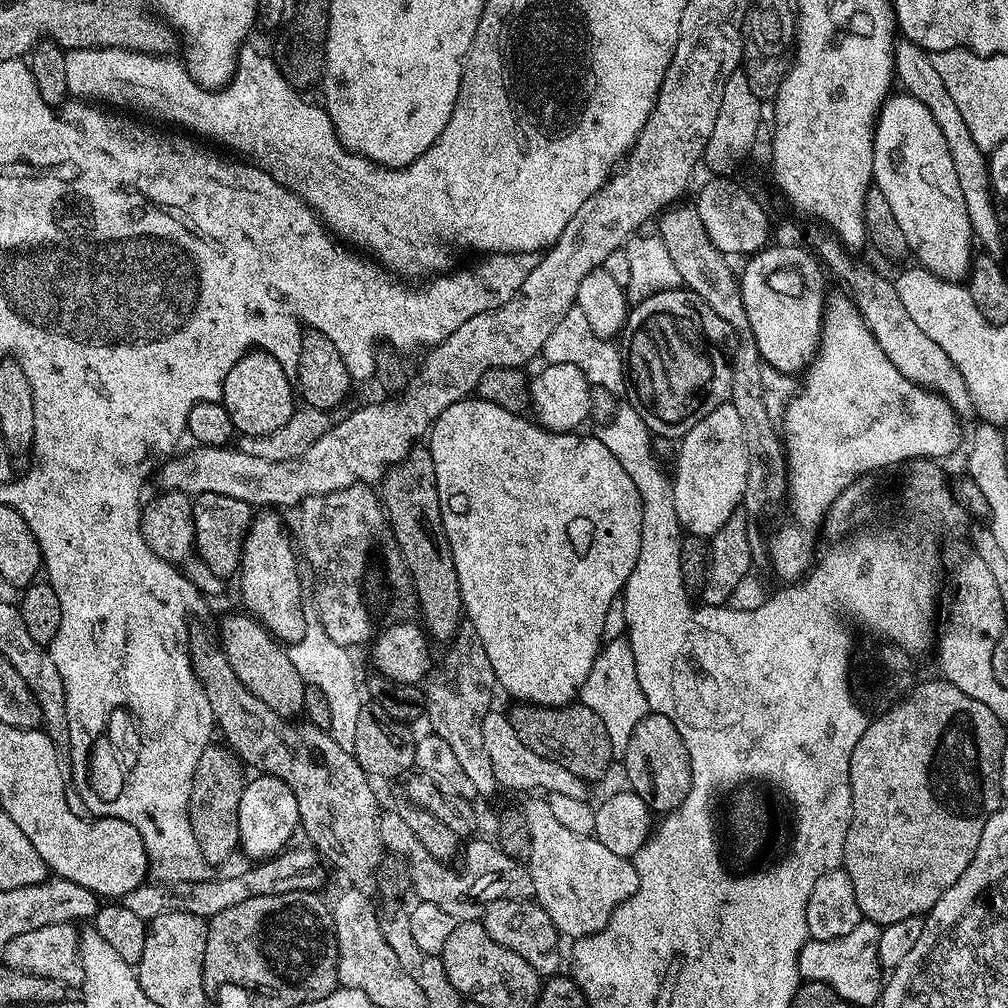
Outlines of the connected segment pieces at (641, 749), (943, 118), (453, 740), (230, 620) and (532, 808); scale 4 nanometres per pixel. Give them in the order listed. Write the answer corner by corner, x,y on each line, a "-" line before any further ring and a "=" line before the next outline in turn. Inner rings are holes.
649,711
647,716
634,726
634,734
630,734
630,742
626,742
626,750
622,754
624,772
628,775
631,791
646,802
653,813
667,814
682,806
682,798
690,794
692,785
692,767
690,754
686,750
686,742
682,742
682,734
662,714
=
900,38
896,41
894,64
895,79
899,87
901,84
904,87
901,89
907,95
918,98
918,102
922,102
922,106
926,106
926,110
934,114
934,122
938,122
938,127
942,130
942,138
946,138
946,146
950,146
950,158
954,162
954,171
958,177
958,187
962,190
962,198
966,198
966,214
970,214
973,237
978,241
979,247
980,244
984,247
981,249
987,255
999,257
1000,251
1004,248
1004,228
1000,225
999,214
996,213
997,201
994,199
992,179
988,173
988,156
970,135
970,126
966,126
966,118
962,118
962,110
958,110
954,98
950,98
950,90
946,90
946,82
942,82
942,77
934,66
932,53
914,42
=
467,622
461,623
448,650
440,669
437,672
435,669
430,676
432,689
429,687
426,692
426,720
432,723
434,735
443,738
450,750
454,750
462,770
470,782
474,782
476,796
492,796
498,792
498,785
494,766
490,766
490,754
486,754
482,742
482,722
486,714
493,711
492,695
498,692
494,666
490,666
490,658
486,654
486,646
482,646
482,638
478,638
478,630
=
240,612
222,617
220,636
218,632
218,643
234,674
238,674
238,682
242,682
254,698
262,698
270,710
289,718
299,717
304,711
305,683
298,670
294,670
294,662
290,662
285,645
268,632
255,616
=
547,799
529,800
532,801
523,805
532,835
532,853
526,867
532,875
536,903
546,910
546,914
550,914
550,922
554,922
561,937
579,938
602,931
616,907
638,890
636,867
629,857
606,850
595,835
579,836
566,830
566,826
554,818

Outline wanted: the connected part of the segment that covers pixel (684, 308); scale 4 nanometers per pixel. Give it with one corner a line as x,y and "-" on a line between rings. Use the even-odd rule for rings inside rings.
683,286
655,292
629,311
622,333
626,388
629,393
632,391
630,403
634,411
653,437
665,436
673,441
683,438
691,428
698,426
698,422
702,422
702,418
706,418
706,414
710,414
710,410
729,403
732,395
732,339
728,323
718,318
701,296

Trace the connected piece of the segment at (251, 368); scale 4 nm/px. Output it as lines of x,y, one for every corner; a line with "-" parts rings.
259,350
245,352
241,360
234,362
234,366
230,366
230,374
226,374
224,379
222,403
226,414
230,414
230,422
233,429
239,435
241,432
242,435
248,436
247,438
269,436
274,430
286,426
286,422
292,417
292,413
298,407
298,400
294,395
293,381
284,372
283,366
270,353

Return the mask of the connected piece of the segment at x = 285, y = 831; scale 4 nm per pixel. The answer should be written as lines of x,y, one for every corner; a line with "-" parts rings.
256,774
245,783
242,790
242,802
238,802
238,834
240,835
240,848
249,856
252,862
271,860
289,847
291,838
298,832
300,815
298,814
298,798
294,798
294,790
282,782
282,778

